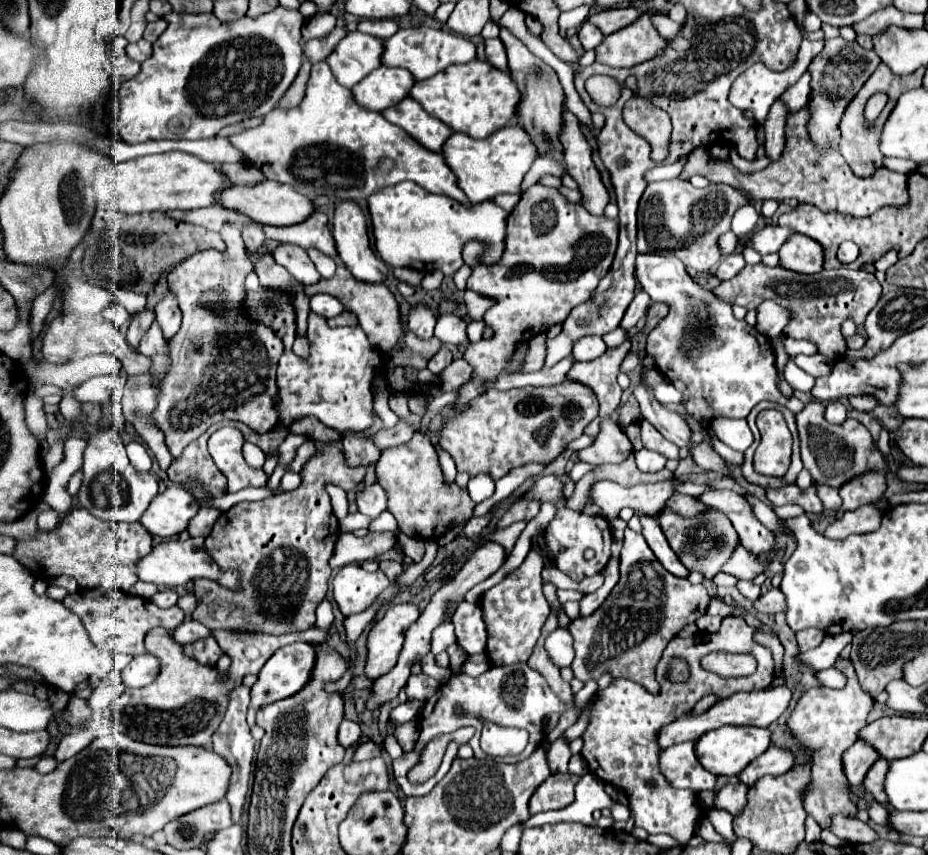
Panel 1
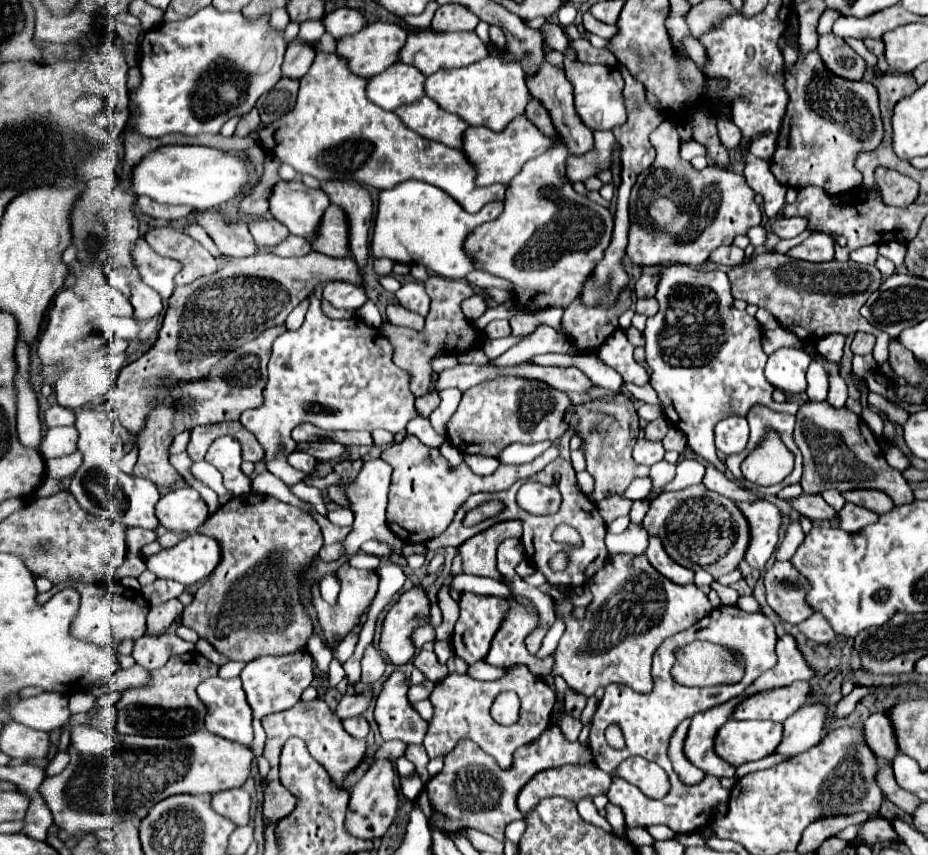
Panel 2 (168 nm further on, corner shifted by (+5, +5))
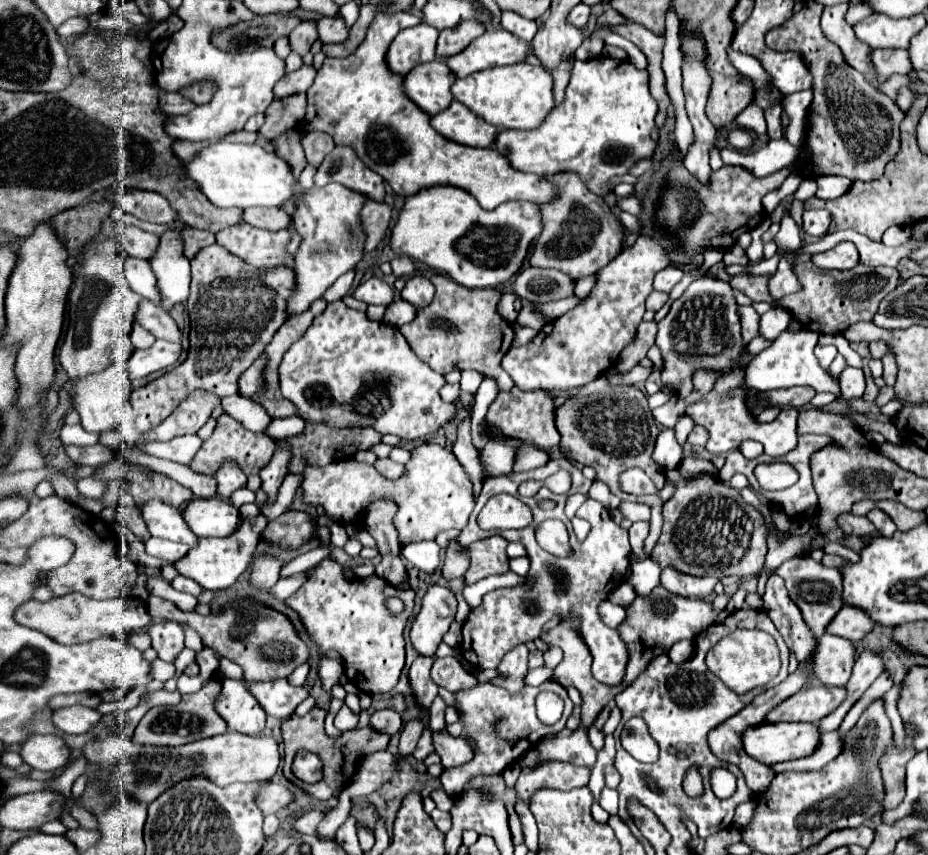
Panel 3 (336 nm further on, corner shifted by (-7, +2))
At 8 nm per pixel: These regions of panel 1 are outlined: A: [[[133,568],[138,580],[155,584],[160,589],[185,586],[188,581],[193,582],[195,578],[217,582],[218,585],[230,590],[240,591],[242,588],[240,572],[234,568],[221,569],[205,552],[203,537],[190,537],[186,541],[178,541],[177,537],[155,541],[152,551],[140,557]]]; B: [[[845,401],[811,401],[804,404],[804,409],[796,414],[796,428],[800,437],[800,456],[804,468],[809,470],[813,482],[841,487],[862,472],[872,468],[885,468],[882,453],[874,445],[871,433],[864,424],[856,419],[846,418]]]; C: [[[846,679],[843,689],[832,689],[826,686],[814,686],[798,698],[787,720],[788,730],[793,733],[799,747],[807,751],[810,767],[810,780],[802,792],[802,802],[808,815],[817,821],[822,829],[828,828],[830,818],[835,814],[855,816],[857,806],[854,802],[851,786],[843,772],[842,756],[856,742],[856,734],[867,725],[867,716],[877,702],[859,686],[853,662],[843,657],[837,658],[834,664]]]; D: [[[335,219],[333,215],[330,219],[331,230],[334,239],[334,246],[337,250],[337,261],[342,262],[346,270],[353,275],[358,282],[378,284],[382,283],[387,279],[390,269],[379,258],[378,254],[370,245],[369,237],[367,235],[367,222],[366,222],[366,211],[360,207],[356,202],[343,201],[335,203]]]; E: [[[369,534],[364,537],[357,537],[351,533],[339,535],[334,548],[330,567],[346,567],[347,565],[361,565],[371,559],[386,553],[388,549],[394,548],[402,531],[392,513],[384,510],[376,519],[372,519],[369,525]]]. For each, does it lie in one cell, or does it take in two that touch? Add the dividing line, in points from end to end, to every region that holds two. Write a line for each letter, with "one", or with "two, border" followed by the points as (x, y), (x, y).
A: one
B: two, border (825, 403), (823, 415), (829, 422), (839, 423), (845, 417)
C: one
D: one
E: two, border (398, 529), (383, 531), (369, 532)

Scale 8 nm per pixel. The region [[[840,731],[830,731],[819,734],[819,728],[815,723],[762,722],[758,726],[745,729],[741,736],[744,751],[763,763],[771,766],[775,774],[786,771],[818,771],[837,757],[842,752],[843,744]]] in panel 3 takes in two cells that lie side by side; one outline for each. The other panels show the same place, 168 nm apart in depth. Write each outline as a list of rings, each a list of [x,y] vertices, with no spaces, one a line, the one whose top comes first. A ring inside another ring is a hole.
[[[762,722],[758,726],[745,729],[741,736],[741,742],[744,751],[750,757],[763,765],[774,766],[775,763],[811,756],[819,746],[820,738],[821,734],[819,734],[819,728],[815,723]]]
[[[838,729],[821,734],[819,746],[811,756],[775,763],[774,766],[771,766],[772,771],[778,774],[786,771],[805,772],[822,769],[822,767],[831,763],[842,752],[843,744],[840,736]]]

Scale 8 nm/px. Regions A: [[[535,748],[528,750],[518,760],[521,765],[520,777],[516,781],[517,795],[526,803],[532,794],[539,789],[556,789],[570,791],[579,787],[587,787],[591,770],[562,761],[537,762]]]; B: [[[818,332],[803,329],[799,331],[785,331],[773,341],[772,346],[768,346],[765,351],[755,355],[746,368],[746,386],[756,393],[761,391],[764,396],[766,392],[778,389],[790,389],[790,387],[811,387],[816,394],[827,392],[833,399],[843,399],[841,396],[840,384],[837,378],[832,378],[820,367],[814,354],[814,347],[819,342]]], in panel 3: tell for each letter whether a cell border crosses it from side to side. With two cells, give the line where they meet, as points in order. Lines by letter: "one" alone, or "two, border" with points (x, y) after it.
A: one
B: one

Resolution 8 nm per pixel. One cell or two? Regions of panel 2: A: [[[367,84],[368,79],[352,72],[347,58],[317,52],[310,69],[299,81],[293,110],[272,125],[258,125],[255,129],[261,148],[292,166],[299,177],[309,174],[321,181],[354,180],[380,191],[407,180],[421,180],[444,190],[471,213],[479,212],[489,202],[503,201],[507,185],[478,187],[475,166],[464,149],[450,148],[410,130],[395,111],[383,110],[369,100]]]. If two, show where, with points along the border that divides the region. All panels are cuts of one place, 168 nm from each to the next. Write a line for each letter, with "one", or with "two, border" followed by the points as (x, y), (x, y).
A: one

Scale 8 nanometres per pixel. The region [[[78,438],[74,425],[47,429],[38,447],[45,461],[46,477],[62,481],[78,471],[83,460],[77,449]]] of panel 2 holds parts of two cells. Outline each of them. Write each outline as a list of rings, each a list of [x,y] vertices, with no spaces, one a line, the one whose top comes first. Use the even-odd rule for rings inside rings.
[[[74,425],[47,429],[38,447],[40,455],[47,461],[71,454],[77,449],[78,438],[79,434]]]
[[[78,449],[68,455],[51,458],[51,460],[45,461],[45,475],[59,481],[62,481],[67,476],[72,477],[78,471],[78,467],[82,465],[82,460],[83,456]]]

